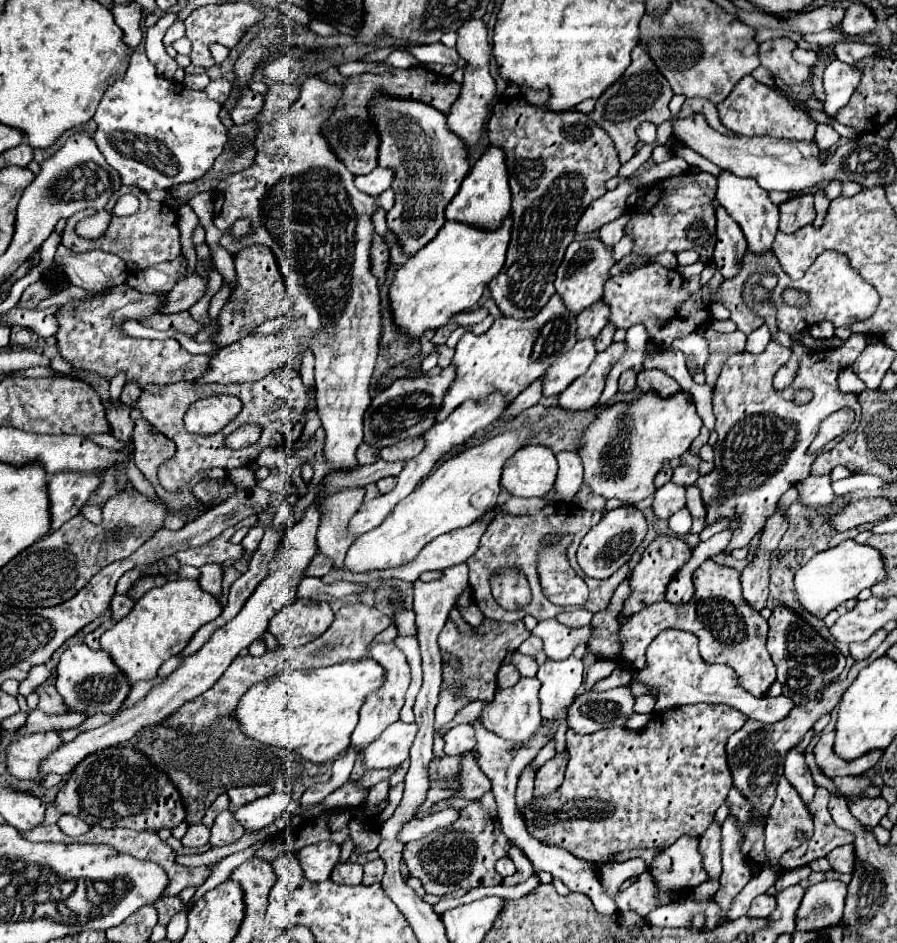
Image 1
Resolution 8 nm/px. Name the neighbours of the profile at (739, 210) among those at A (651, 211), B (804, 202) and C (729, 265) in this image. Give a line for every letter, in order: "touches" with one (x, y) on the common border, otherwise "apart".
A: touches (716, 187)
B: touches (778, 217)
C: touches (737, 223)

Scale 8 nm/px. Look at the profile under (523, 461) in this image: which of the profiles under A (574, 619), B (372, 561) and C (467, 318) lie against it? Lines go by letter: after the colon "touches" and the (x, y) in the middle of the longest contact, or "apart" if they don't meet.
A: apart
B: touches (505, 464)
C: apart

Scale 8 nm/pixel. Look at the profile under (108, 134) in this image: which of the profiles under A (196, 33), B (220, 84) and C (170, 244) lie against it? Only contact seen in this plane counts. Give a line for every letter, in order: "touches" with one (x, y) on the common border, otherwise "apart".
A: apart
B: touches (211, 98)
C: touches (134, 186)

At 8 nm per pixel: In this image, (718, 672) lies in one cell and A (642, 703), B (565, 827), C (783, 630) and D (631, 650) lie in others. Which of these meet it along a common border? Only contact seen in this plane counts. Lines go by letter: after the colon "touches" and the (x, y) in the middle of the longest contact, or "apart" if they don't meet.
A: touches (657, 703)
B: touches (706, 702)
C: touches (790, 698)
D: touches (702, 658)

